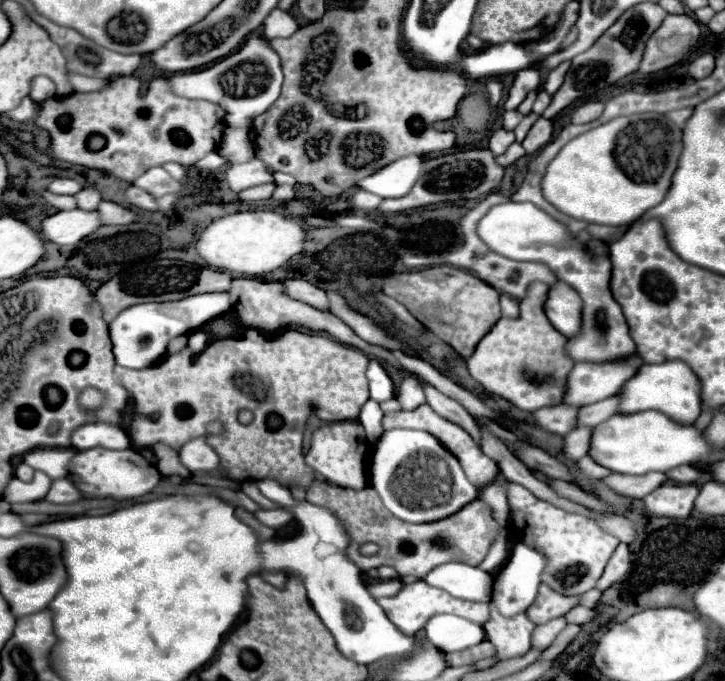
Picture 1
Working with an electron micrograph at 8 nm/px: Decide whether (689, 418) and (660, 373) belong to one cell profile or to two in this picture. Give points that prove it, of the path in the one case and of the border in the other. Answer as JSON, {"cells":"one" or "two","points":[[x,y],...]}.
{"cells":"one","points":[[652,386]]}

